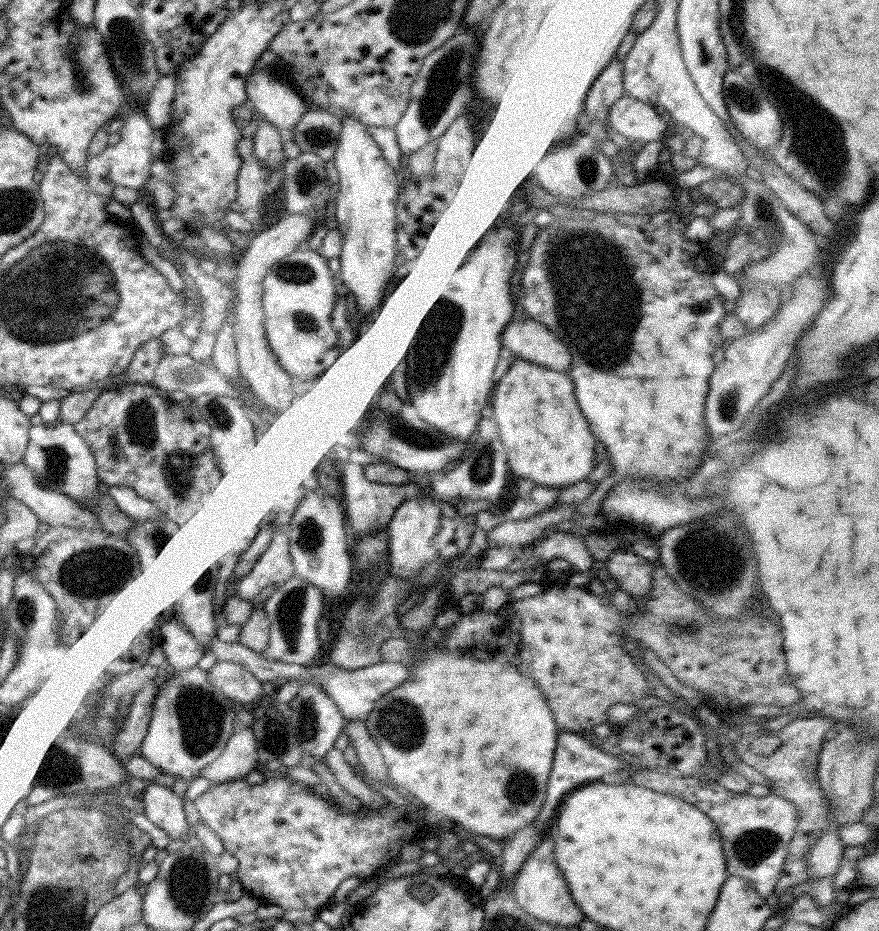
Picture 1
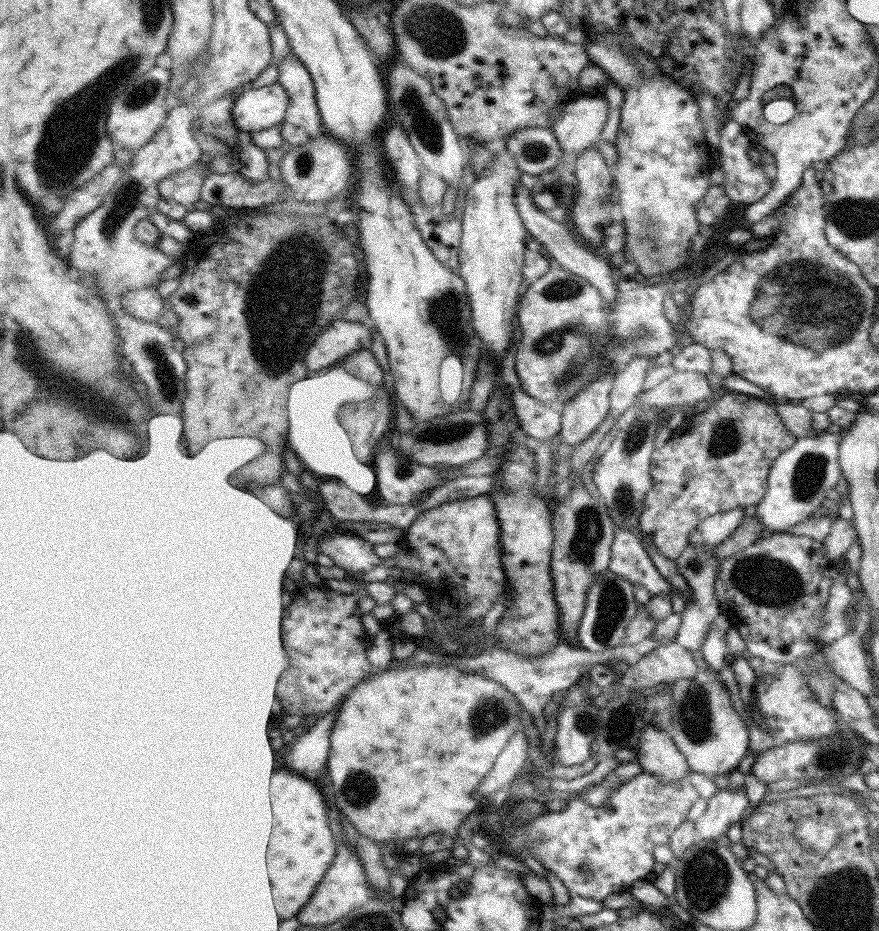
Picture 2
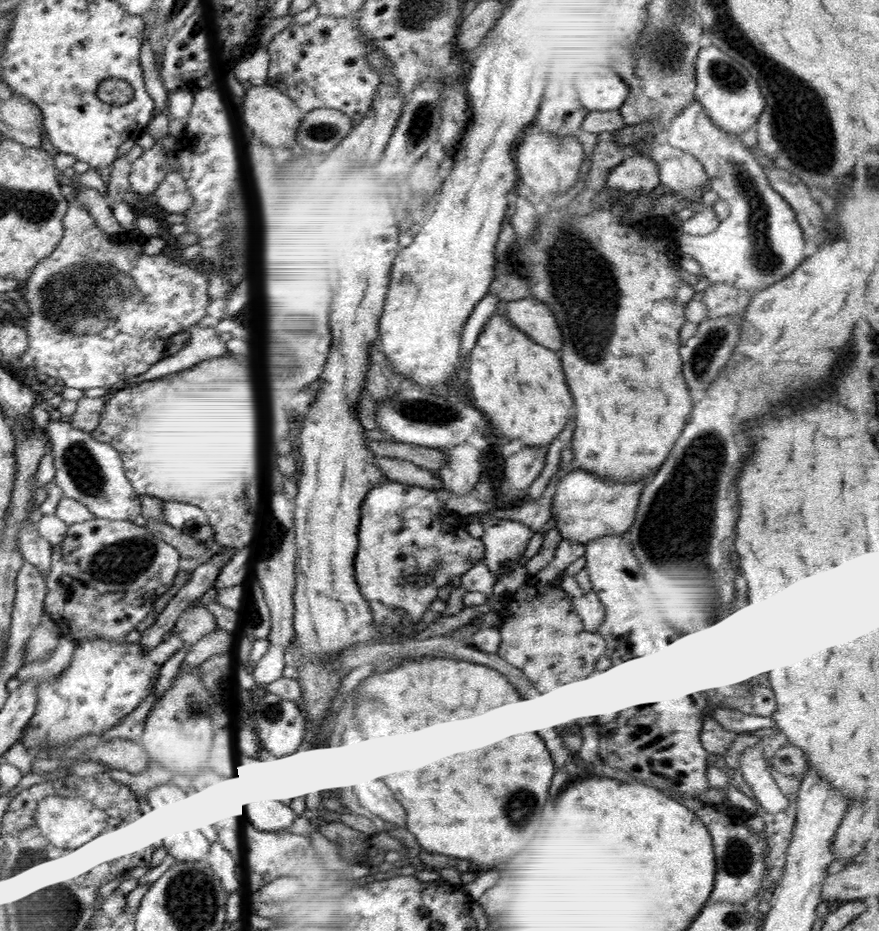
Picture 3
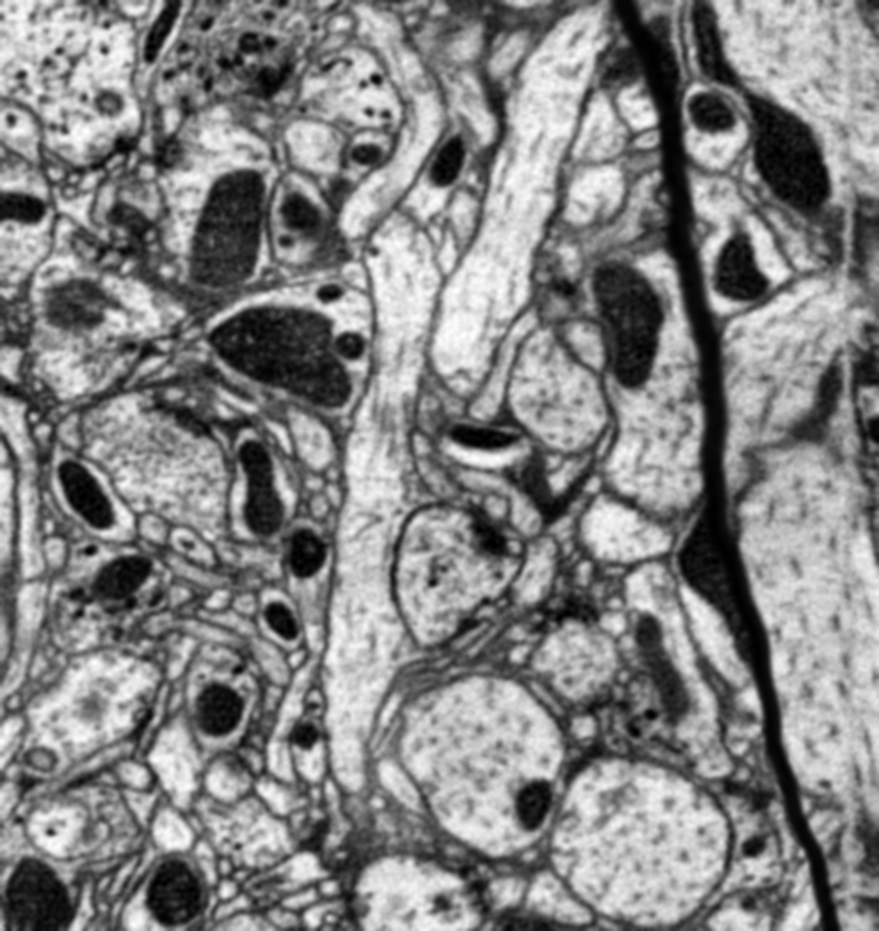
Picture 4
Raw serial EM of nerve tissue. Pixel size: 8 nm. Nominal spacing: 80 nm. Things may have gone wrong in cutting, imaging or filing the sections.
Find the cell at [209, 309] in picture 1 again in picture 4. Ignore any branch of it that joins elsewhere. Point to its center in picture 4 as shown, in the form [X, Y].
[309, 344]

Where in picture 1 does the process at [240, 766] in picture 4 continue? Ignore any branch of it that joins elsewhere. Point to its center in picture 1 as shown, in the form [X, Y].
[239, 760]

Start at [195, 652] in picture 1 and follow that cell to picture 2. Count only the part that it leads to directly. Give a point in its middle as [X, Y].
[712, 649]

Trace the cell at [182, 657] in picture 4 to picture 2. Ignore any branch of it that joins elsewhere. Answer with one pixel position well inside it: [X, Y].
[698, 566]

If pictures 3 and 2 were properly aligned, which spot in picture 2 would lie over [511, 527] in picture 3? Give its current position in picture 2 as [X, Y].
[350, 546]

